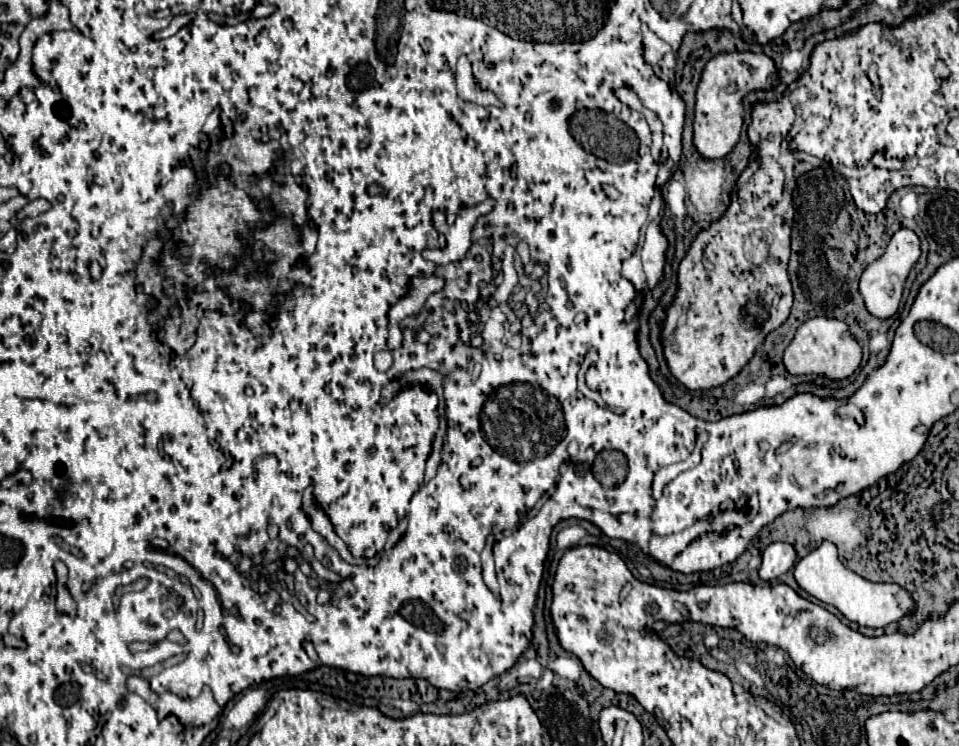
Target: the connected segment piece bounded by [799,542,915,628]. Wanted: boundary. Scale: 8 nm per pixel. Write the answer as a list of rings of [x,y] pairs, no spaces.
[[[829,542],[821,544],[803,560],[799,560],[799,586],[817,600],[835,606],[847,620],[869,628],[883,628],[915,610],[915,602],[911,600],[907,590],[897,584],[871,582],[851,572],[841,564],[841,560],[837,558],[837,548]]]

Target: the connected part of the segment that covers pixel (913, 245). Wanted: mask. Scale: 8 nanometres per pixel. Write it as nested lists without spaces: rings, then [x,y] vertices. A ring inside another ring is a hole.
[[[901,228],[891,236],[885,252],[863,270],[861,280],[859,280],[859,292],[861,292],[863,300],[865,300],[867,310],[873,316],[891,318],[897,312],[899,302],[901,302],[901,294],[903,294],[903,282],[909,276],[909,272],[915,266],[919,256],[921,256],[919,238],[915,236],[915,232],[911,232],[907,228]]]

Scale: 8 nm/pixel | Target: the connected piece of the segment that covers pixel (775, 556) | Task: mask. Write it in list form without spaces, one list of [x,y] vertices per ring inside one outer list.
[[[773,542],[763,552],[763,562],[758,574],[764,581],[773,581],[785,574],[789,568],[793,568],[797,560],[797,552],[791,544],[785,542]]]

